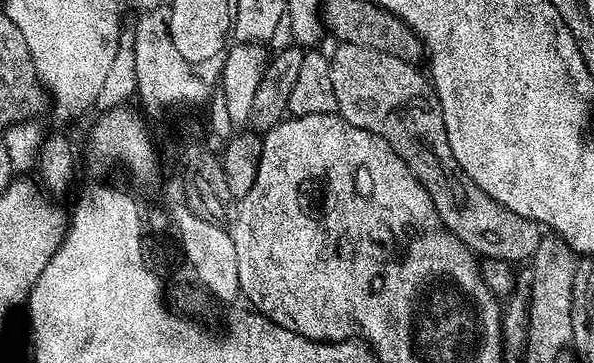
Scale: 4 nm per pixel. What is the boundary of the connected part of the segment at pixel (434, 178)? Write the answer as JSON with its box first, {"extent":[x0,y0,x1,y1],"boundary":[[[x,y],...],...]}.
{"extent":[330,42,545,264],"boundary":[[[352,42],[336,47],[330,59],[333,92],[337,92],[339,105],[338,117],[348,126],[356,126],[376,138],[385,139],[423,185],[443,225],[448,226],[484,259],[496,258],[520,264],[535,255],[545,242],[539,222],[505,208],[474,182],[467,180],[462,186],[451,175],[451,145],[447,139],[447,125],[439,95],[425,74],[423,79],[422,72],[418,70],[420,67],[397,60],[397,56],[389,56],[389,52],[377,52]]]}

